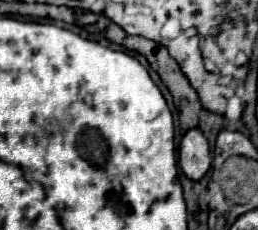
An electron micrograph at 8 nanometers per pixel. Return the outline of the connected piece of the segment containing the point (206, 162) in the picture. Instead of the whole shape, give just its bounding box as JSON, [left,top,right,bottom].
[178,129,210,181]

